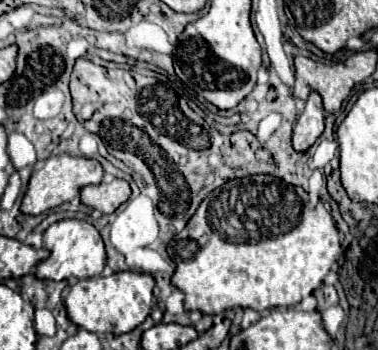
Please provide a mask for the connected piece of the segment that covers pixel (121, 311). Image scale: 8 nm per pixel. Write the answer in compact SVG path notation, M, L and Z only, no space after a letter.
M121 271L111 277L91 277L77 281L69 293L65 295L67 317L77 325L91 333L129 333L137 325L141 325L155 305L153 297L155 279L147 273Z

